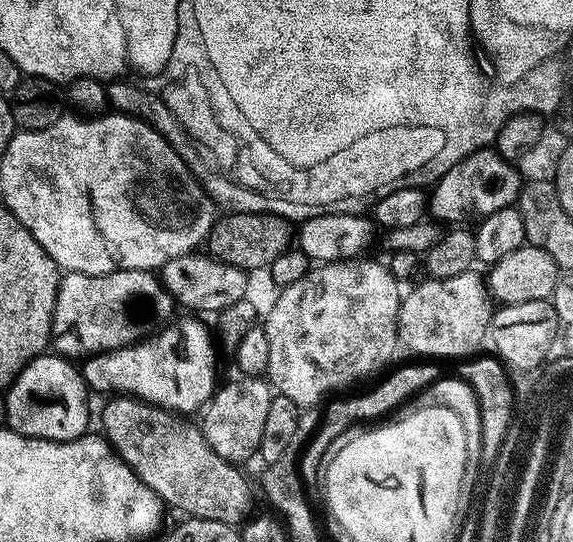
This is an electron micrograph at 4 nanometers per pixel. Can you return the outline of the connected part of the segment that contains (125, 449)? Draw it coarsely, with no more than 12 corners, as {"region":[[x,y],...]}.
{"region":[[136,396],[102,437],[168,507],[242,523],[251,490],[190,417]]}

